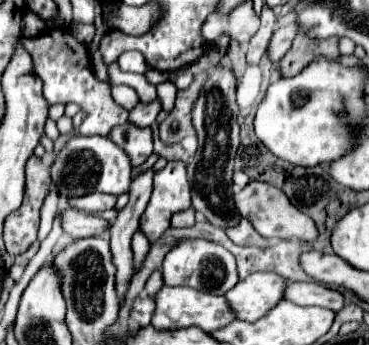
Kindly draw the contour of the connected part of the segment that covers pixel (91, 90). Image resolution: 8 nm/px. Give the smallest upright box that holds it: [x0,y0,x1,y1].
[21,29,129,135]

